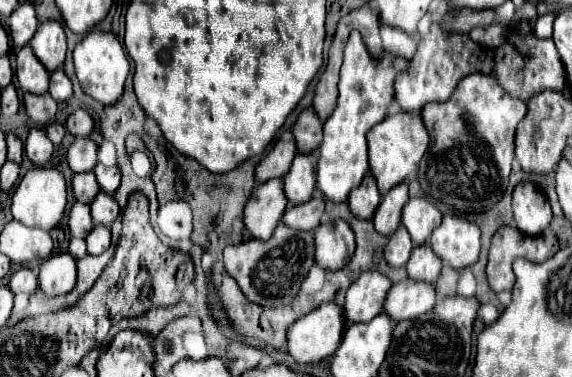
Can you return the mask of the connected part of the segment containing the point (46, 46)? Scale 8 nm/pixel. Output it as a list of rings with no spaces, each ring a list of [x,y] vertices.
[[[44,21],[38,25],[38,33],[32,37],[30,47],[38,61],[52,73],[64,63],[66,35],[58,21]]]

